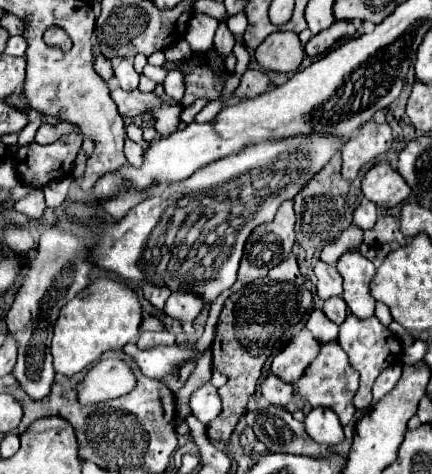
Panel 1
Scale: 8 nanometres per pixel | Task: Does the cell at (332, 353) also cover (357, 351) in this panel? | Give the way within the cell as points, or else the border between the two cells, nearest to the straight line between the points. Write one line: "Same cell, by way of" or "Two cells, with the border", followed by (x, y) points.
Two cells, with the border (337, 340), (342, 350), (348, 355), (350, 364), (357, 370), (357, 373), (360, 373), (359, 388), (353, 401), (357, 409)

